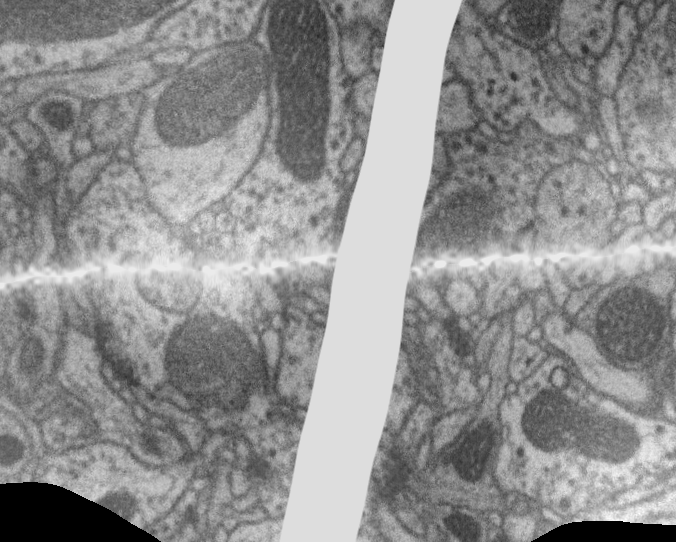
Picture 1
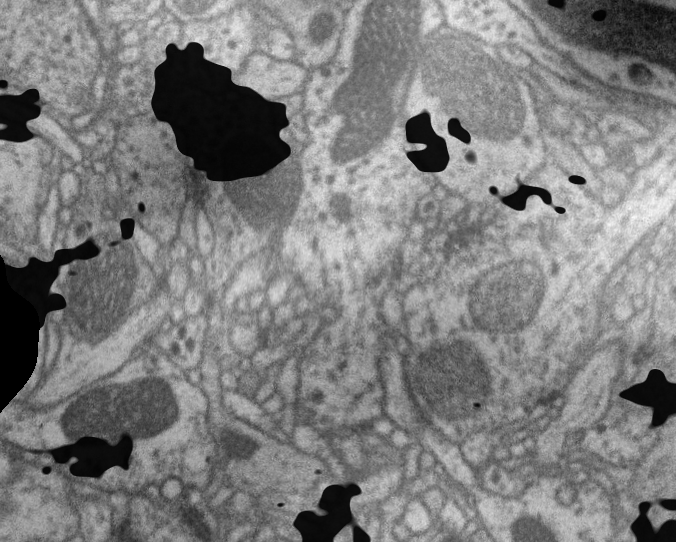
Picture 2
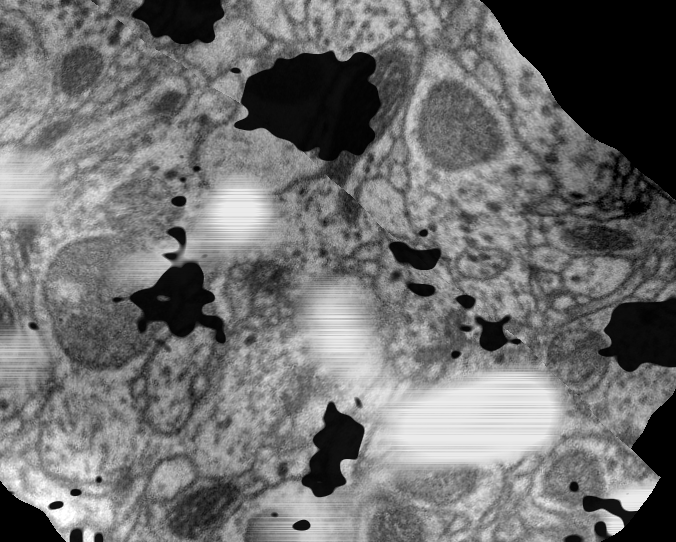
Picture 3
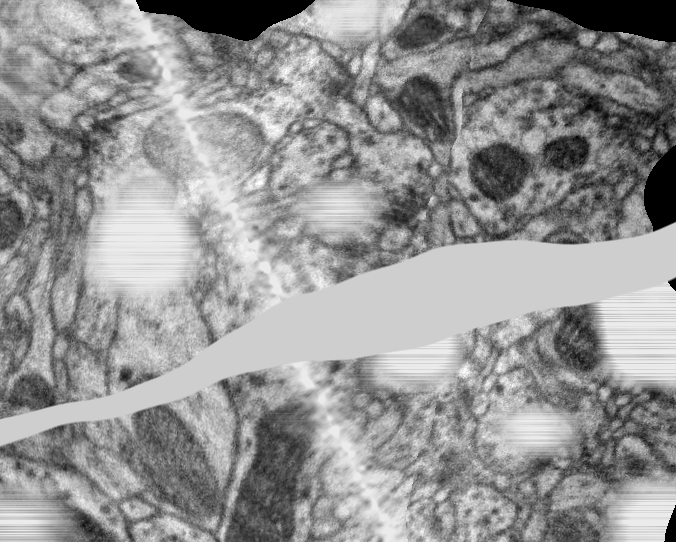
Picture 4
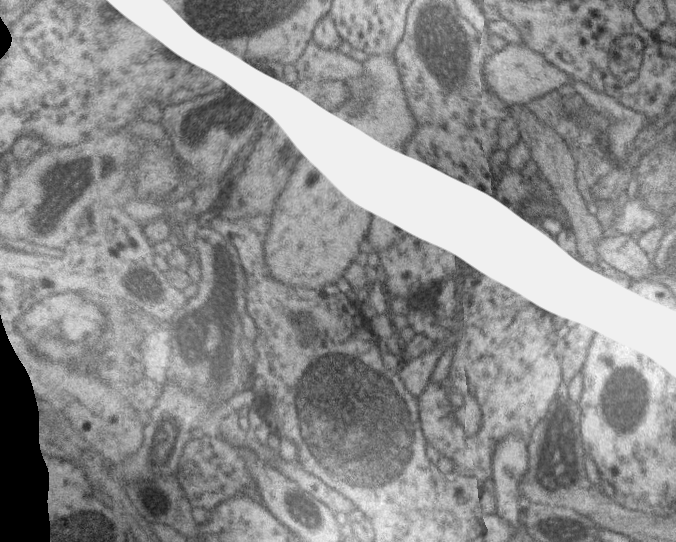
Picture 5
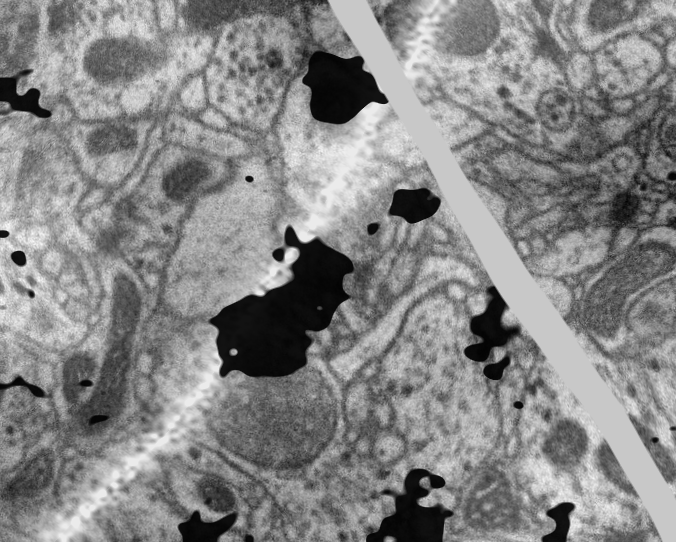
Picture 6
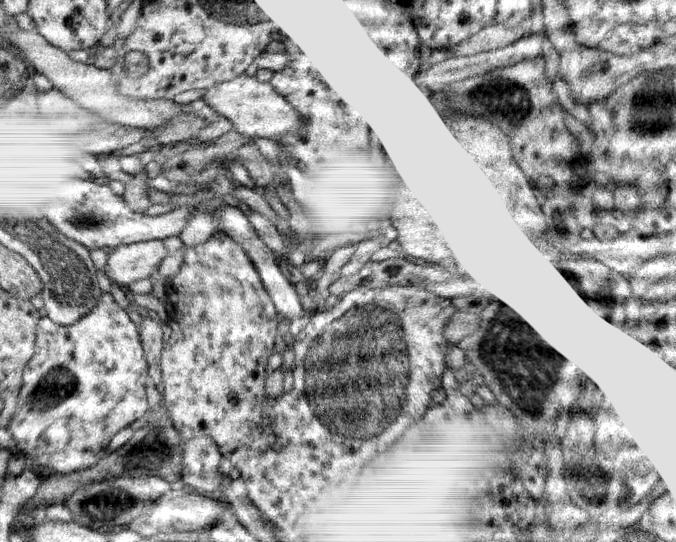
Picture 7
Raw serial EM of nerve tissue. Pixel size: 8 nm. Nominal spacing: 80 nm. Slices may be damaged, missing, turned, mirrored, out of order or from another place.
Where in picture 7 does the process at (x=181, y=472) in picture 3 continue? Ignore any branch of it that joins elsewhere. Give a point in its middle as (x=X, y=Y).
(x=200, y=457)

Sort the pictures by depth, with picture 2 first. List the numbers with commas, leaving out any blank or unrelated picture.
2, 1, 4, 3, 5, 6, 7

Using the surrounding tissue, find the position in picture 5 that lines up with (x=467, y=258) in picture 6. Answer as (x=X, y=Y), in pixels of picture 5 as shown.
(x=562, y=198)

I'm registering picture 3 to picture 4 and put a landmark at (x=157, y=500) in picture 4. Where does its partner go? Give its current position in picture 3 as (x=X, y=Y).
(x=300, y=35)

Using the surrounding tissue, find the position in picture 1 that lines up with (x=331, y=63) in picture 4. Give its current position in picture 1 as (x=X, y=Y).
(x=384, y=504)

